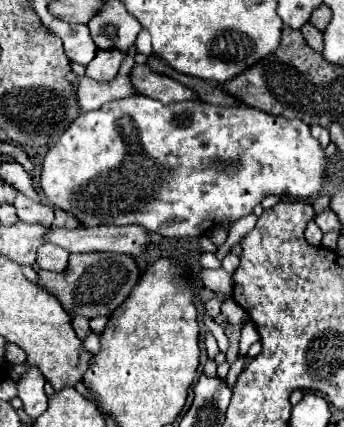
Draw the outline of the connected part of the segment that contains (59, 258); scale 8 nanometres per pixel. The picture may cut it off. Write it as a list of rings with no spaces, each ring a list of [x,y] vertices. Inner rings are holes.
[[[42,244],[38,248],[38,266],[42,270],[50,270],[50,272],[64,272],[68,266],[68,250],[56,246],[56,244]]]

